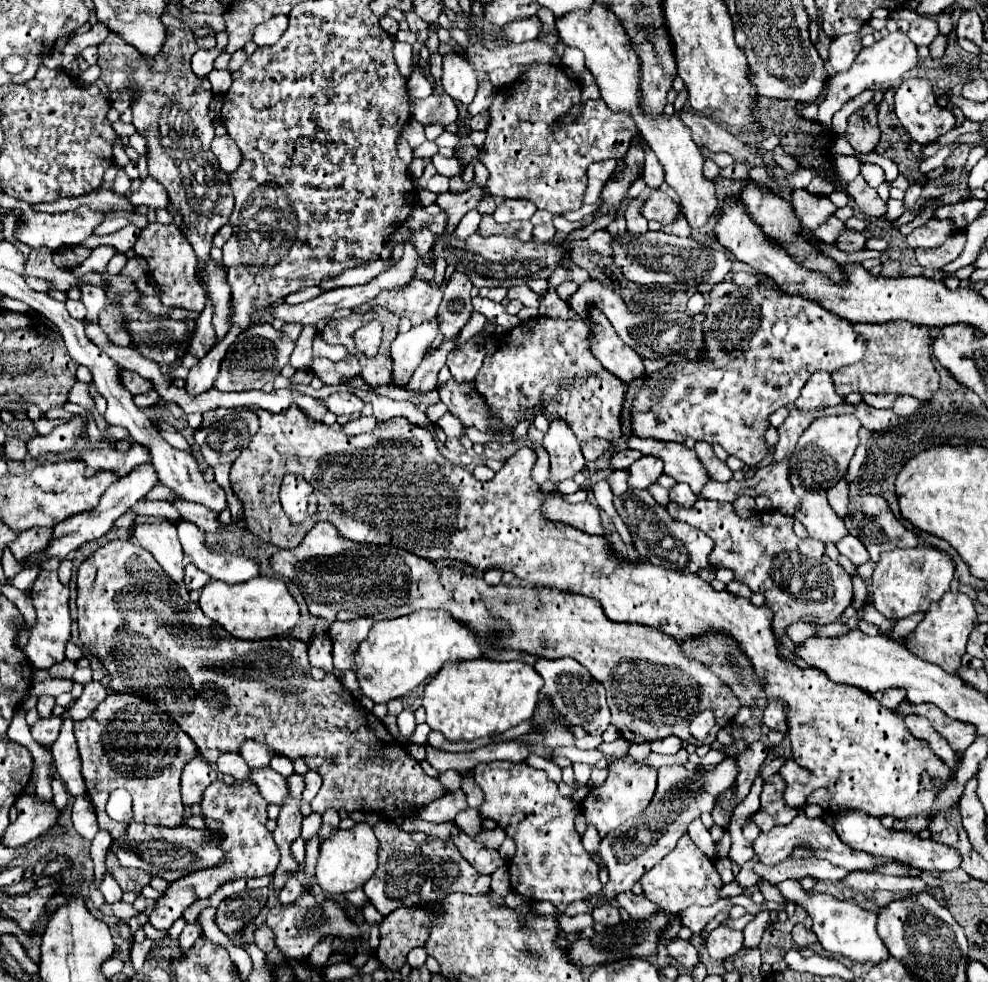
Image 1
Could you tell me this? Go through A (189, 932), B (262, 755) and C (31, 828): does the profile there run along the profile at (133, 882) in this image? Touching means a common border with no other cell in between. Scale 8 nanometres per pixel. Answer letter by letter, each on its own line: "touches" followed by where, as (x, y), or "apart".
A: apart
B: apart
C: apart

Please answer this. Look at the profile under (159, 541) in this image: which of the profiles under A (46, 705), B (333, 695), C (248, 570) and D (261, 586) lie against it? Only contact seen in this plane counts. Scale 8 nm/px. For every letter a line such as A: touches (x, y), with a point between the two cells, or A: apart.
A: apart
B: touches (157, 563)
C: touches (181, 544)
D: apart

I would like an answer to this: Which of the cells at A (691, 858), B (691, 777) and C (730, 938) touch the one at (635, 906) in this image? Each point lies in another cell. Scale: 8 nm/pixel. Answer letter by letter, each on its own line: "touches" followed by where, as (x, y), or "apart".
A: touches (653, 902)
B: touches (623, 893)
C: apart

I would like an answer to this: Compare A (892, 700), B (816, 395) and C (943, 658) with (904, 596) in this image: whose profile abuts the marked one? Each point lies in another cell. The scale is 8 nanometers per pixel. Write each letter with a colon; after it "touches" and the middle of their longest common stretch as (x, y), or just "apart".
A: apart
B: apart
C: touches (936, 601)

